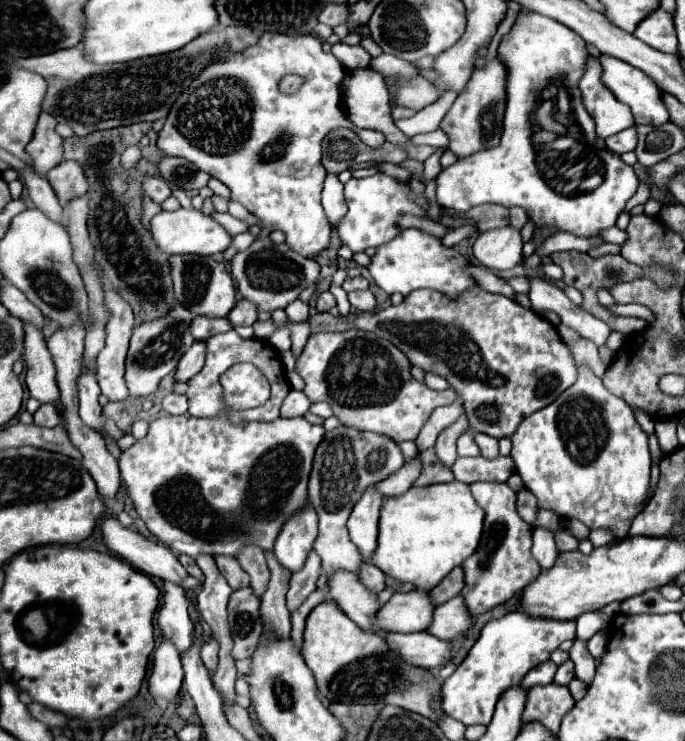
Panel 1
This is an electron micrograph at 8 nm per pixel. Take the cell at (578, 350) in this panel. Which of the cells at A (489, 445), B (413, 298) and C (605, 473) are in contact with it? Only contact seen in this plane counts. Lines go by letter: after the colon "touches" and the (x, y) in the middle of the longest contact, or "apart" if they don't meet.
A: apart
B: touches (572, 356)
C: touches (591, 369)

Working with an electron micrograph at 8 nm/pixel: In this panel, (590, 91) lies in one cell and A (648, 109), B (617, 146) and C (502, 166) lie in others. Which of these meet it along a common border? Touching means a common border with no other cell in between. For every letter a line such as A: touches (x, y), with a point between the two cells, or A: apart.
A: touches (613, 94)
B: touches (619, 132)
C: touches (584, 105)

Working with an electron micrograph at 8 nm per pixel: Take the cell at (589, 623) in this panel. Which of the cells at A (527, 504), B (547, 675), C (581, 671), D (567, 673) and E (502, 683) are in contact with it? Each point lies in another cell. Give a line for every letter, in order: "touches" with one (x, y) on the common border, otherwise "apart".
A: apart
B: apart
C: touches (581, 640)
D: apart
E: touches (575, 628)

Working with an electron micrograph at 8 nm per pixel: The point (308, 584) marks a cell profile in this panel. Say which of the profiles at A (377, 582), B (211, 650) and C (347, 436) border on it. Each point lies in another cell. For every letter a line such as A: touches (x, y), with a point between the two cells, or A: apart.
A: apart
B: apart
C: touches (320, 560)

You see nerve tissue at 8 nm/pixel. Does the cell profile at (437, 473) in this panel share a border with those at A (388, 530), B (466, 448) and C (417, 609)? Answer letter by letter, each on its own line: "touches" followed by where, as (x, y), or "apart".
A: touches (432, 484)
B: apart
C: apart

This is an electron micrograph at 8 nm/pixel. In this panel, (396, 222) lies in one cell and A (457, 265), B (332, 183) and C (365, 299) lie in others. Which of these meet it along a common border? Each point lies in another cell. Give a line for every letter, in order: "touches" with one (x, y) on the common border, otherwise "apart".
A: touches (404, 230)
B: touches (346, 204)
C: apart

